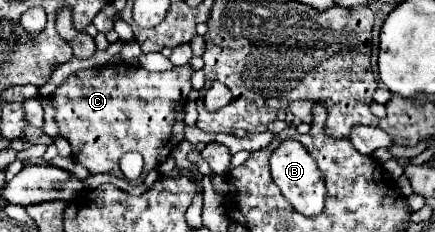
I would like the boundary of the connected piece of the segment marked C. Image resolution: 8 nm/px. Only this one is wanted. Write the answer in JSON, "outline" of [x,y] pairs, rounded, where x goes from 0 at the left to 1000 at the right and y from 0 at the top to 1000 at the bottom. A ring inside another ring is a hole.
{"outline":[[[285,280],[262,289],[221,289],[166,315],[124,401],[120,401],[120,453],[129,470],[124,522],[138,547],[138,573],[147,599],[156,599],[170,677],[207,720],[271,720],[276,677],[290,651],[317,651],[331,677],[331,728],[354,728],[372,694],[391,677],[400,634],[423,599],[423,461],[437,427],[441,392],[441,332],[446,297],[437,280],[400,289],[395,306],[372,315],[345,315],[326,289],[303,289],[299,315]]]}

